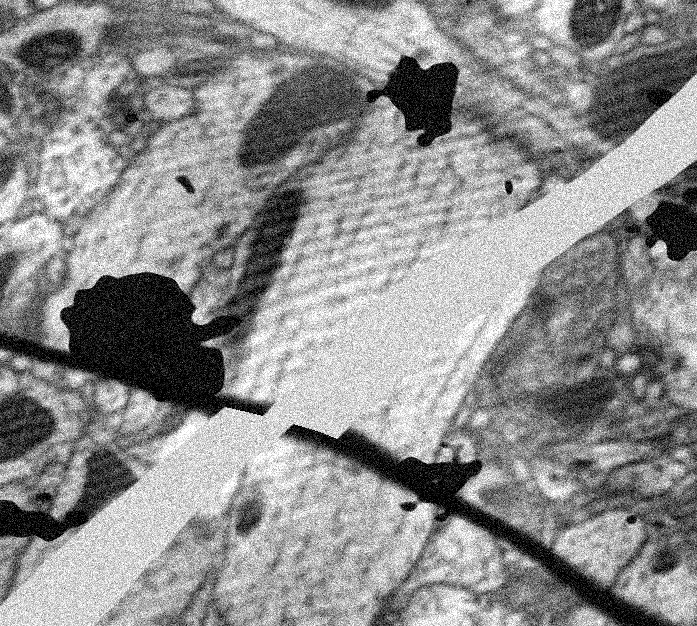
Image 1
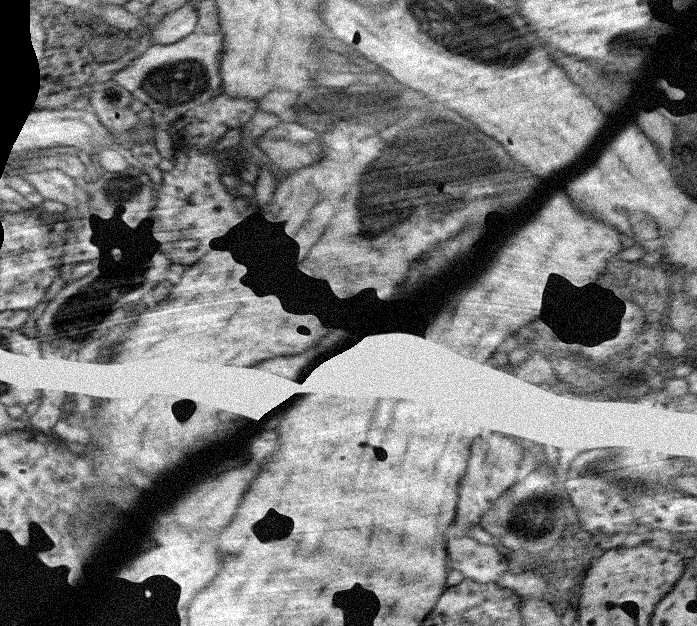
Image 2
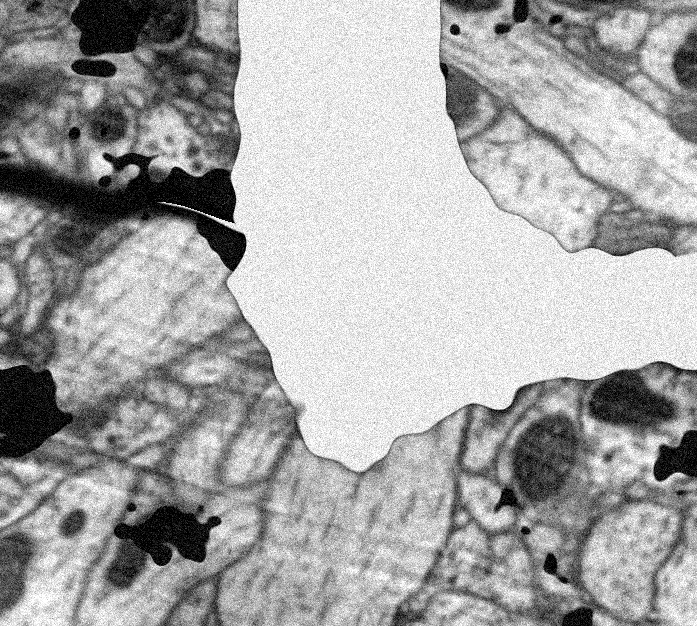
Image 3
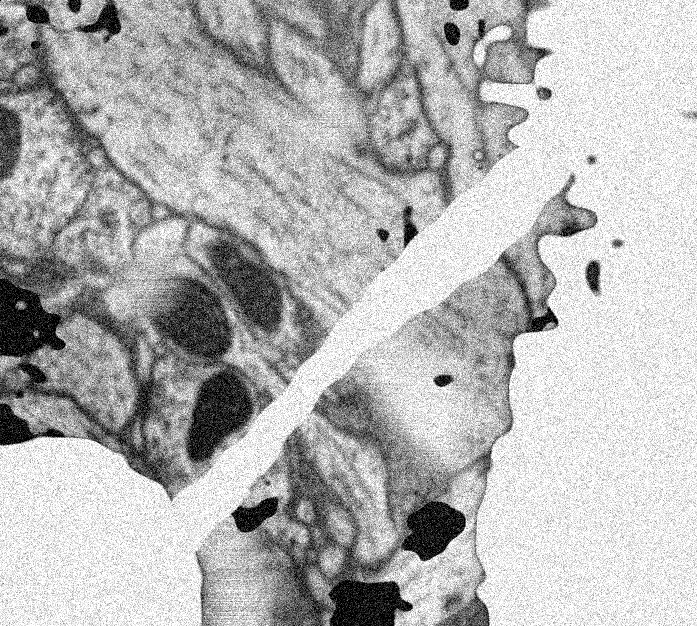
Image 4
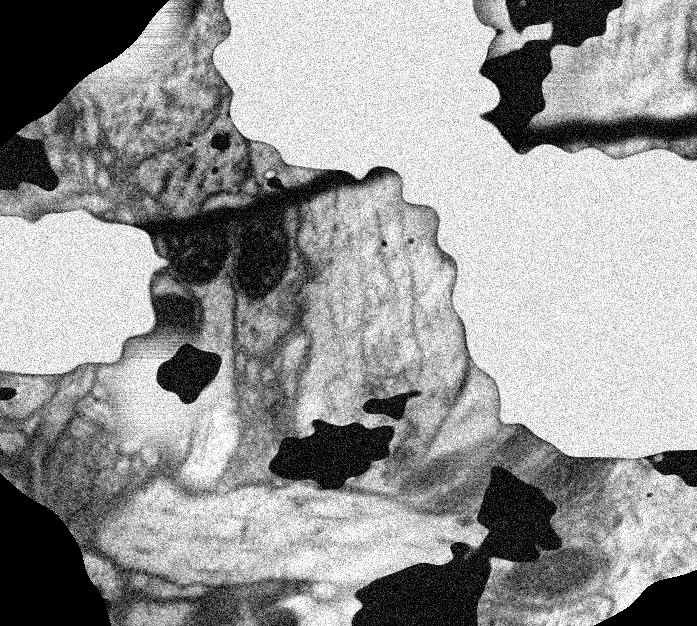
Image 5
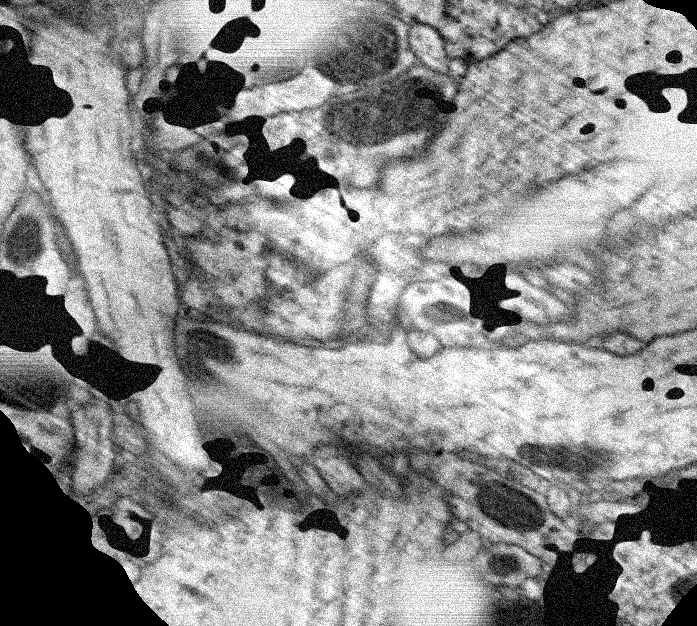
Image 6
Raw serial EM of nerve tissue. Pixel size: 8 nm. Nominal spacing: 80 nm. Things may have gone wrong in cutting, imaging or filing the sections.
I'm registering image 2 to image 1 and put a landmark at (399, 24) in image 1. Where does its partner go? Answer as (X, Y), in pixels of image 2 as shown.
(525, 76)

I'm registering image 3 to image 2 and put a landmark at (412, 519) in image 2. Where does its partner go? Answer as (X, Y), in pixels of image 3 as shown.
(427, 444)

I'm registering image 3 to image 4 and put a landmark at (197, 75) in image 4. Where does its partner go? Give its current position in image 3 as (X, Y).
(315, 533)

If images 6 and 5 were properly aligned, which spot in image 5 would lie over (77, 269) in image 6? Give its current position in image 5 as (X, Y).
(310, 580)

